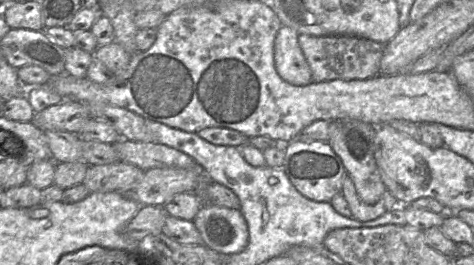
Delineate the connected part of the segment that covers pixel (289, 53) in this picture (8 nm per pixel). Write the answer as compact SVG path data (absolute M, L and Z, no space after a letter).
M281 26L274 42L274 63L284 81L295 86L306 86L313 82L312 73L298 36L294 29Z

